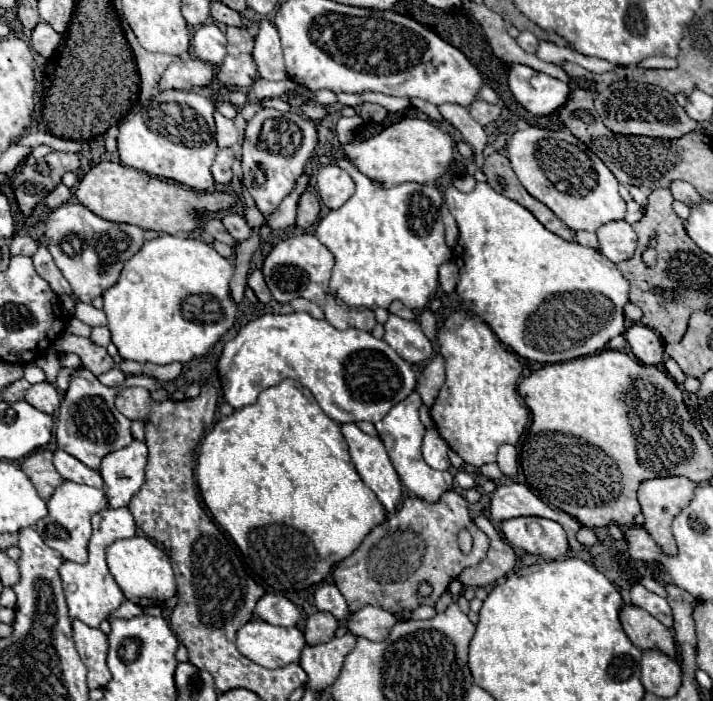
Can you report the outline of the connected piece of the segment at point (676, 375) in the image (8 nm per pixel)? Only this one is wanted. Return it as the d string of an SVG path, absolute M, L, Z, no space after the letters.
M666 359L664 361L664 367L666 367L666 373L678 383L678 385L682 385L684 383L684 379L686 379L686 375L682 373L682 369L678 367L678 363L674 361L674 359Z

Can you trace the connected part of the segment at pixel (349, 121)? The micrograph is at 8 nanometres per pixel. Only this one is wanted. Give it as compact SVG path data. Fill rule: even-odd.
M358 115L354 117L340 117L336 123L336 133L338 137L352 137L352 133L356 131L356 127L362 125L362 119Z

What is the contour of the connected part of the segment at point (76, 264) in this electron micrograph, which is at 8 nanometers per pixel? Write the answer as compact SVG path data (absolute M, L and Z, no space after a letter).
M64 203L52 211L46 219L44 239L56 267L82 303L92 303L96 297L102 297L102 293L118 281L124 263L132 259L146 241L140 227L106 221L80 203Z

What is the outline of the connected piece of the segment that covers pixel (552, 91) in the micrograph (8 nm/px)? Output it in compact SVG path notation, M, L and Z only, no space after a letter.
M510 65L508 87L514 99L534 115L550 115L560 109L570 93L570 87L560 79L538 73L528 65Z

